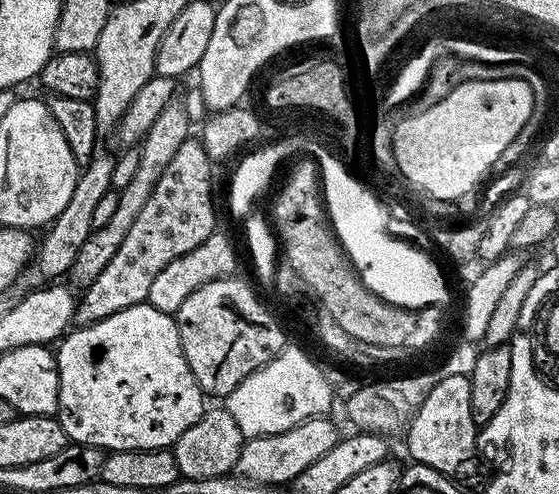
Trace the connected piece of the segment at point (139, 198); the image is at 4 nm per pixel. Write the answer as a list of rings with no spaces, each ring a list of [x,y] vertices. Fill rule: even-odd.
[[[179,105],[166,106],[161,116],[157,116],[153,128],[149,128],[149,132],[142,139],[139,146],[141,164],[137,164],[137,172],[133,175],[129,188],[118,191],[119,199],[117,209],[113,212],[113,220],[92,230],[89,240],[81,244],[81,252],[77,252],[77,260],[73,260],[69,271],[69,282],[72,287],[86,288],[89,284],[93,284],[93,280],[97,280],[97,276],[101,276],[101,271],[109,265],[109,260],[113,260],[117,248],[121,248],[121,243],[125,241],[125,235],[129,233],[133,220],[137,220],[141,208],[145,208],[145,200],[149,200],[149,192],[153,192],[161,172],[165,172],[169,160],[177,156],[177,148],[188,142],[190,134],[187,133],[191,130],[191,118],[187,115],[186,108]]]

